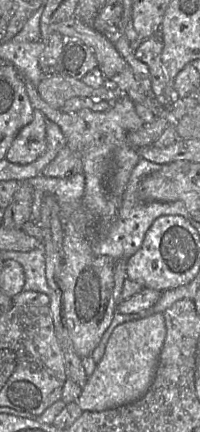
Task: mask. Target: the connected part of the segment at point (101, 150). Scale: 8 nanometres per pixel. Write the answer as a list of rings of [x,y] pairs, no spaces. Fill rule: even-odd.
[[[23,79],[23,82],[33,108],[40,110],[48,120],[56,123],[61,128],[66,138],[66,146],[73,152],[78,153],[83,162],[83,173],[85,176],[84,195],[80,205],[63,227],[64,263],[61,271],[61,310],[64,315],[64,322],[67,323],[74,350],[79,357],[84,358],[92,356],[94,349],[100,343],[116,312],[114,296],[115,261],[109,257],[94,253],[92,249],[91,226],[101,225],[101,227],[105,227],[109,225],[120,210],[132,171],[140,159],[137,150],[126,142],[126,133],[127,131],[140,128],[144,122],[135,110],[135,103],[127,96],[120,95],[114,102],[113,107],[107,111],[83,108],[78,111],[65,112],[61,108],[54,108],[47,104],[40,97],[36,86],[30,80]]]

